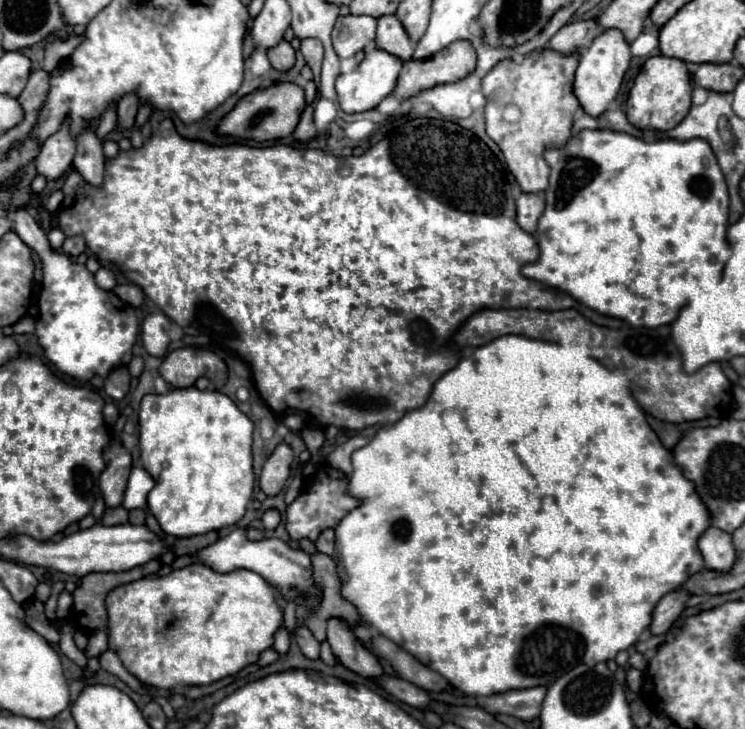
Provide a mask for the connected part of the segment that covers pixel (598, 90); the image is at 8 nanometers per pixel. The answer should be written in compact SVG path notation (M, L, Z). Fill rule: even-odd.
M606 29L602 31L590 47L586 47L580 53L580 65L576 69L576 81L574 81L574 93L580 101L580 105L584 107L584 111L588 115L602 115L608 107L608 103L618 95L618 89L622 85L624 73L630 65L630 45L626 43L622 31L618 29Z

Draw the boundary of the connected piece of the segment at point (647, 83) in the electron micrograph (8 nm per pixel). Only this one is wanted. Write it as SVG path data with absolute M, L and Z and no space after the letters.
M656 55L644 63L640 75L636 77L634 87L630 89L626 101L626 115L634 127L668 131L688 115L690 105L692 105L692 85L686 63L682 59Z

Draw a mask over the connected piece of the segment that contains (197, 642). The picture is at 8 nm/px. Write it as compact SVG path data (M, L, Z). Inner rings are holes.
M192 563L174 569L164 577L142 577L132 583L114 587L106 595L108 609L108 649L114 651L122 665L142 683L156 689L172 689L176 685L210 685L222 677L256 663L258 655L272 647L272 637L282 625L282 613L276 597L266 581L248 569L218 573L204 563Z

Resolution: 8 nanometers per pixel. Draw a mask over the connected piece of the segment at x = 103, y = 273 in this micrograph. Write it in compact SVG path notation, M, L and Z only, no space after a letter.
M100 267L98 273L96 273L94 277L96 277L98 287L102 287L104 291L112 291L114 285L116 285L116 277L114 277L114 273L112 273L110 269L106 269L106 267Z

